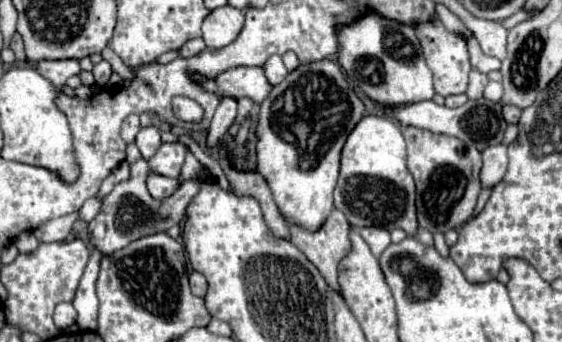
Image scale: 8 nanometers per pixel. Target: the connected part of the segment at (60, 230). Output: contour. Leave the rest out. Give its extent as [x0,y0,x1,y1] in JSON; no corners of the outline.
[34,213,78,243]

